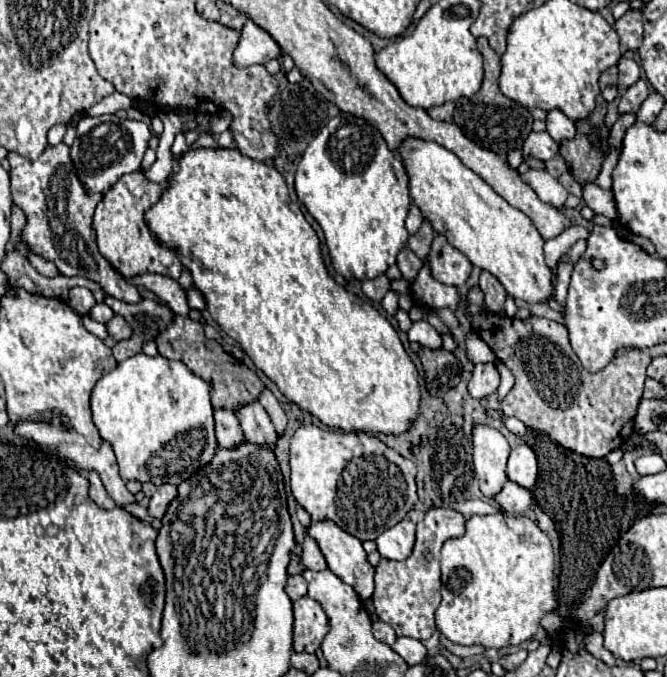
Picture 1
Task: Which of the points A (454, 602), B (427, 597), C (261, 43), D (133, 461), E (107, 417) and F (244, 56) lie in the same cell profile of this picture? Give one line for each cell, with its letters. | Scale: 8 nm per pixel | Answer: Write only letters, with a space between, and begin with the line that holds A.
A
B
C F
D E

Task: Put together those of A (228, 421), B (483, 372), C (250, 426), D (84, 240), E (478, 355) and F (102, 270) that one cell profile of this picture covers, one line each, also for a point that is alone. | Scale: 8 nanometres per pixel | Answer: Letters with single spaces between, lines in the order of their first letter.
A
B
C
D F
E

